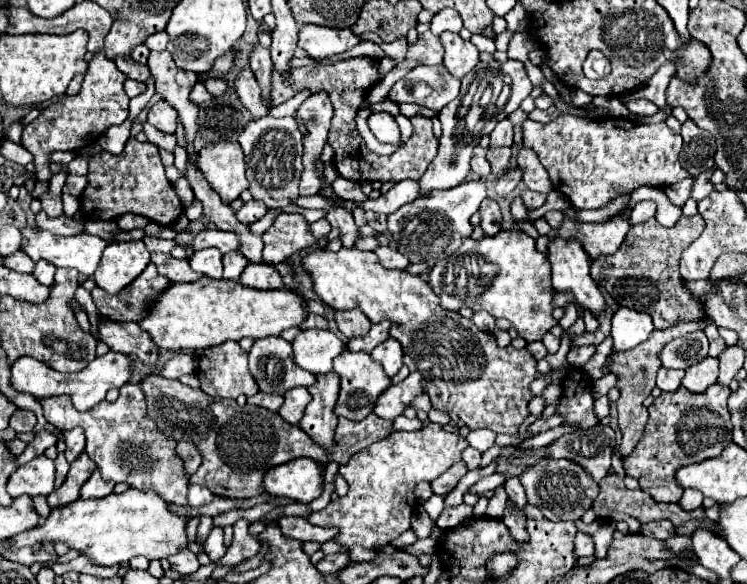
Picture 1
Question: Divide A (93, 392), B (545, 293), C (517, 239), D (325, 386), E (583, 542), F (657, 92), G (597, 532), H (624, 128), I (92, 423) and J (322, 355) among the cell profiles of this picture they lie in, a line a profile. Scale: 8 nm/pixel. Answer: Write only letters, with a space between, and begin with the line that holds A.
A
B C
D
E
F
G
H
I
J

